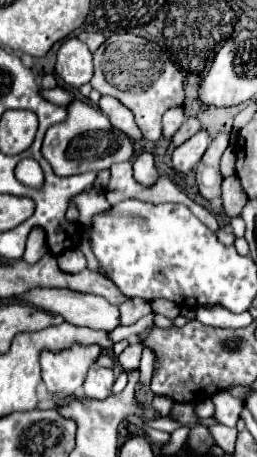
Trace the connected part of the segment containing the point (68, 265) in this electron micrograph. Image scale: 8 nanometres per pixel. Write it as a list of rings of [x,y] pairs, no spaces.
[[[77,248],[65,250],[61,256],[57,256],[57,262],[59,262],[61,272],[67,272],[67,274],[77,274],[77,272],[85,270],[85,256]]]

